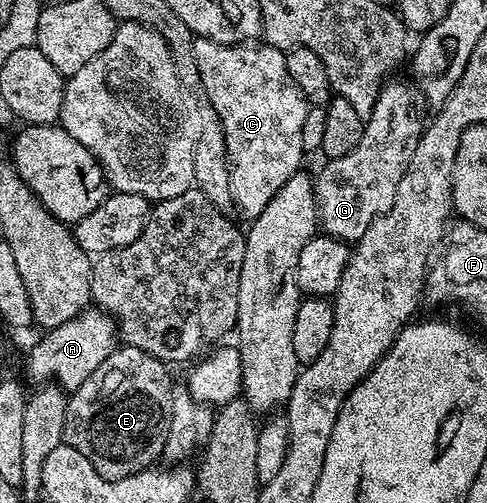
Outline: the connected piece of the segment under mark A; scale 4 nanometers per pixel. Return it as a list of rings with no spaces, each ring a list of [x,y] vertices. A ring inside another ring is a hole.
[[[99,307],[85,309],[83,313],[70,319],[70,323],[62,323],[62,327],[49,329],[43,336],[44,338],[28,353],[28,373],[36,383],[55,383],[69,395],[78,387],[82,387],[82,383],[86,383],[86,379],[94,375],[94,371],[98,371],[98,367],[106,363],[108,356],[118,347],[116,323]]]

